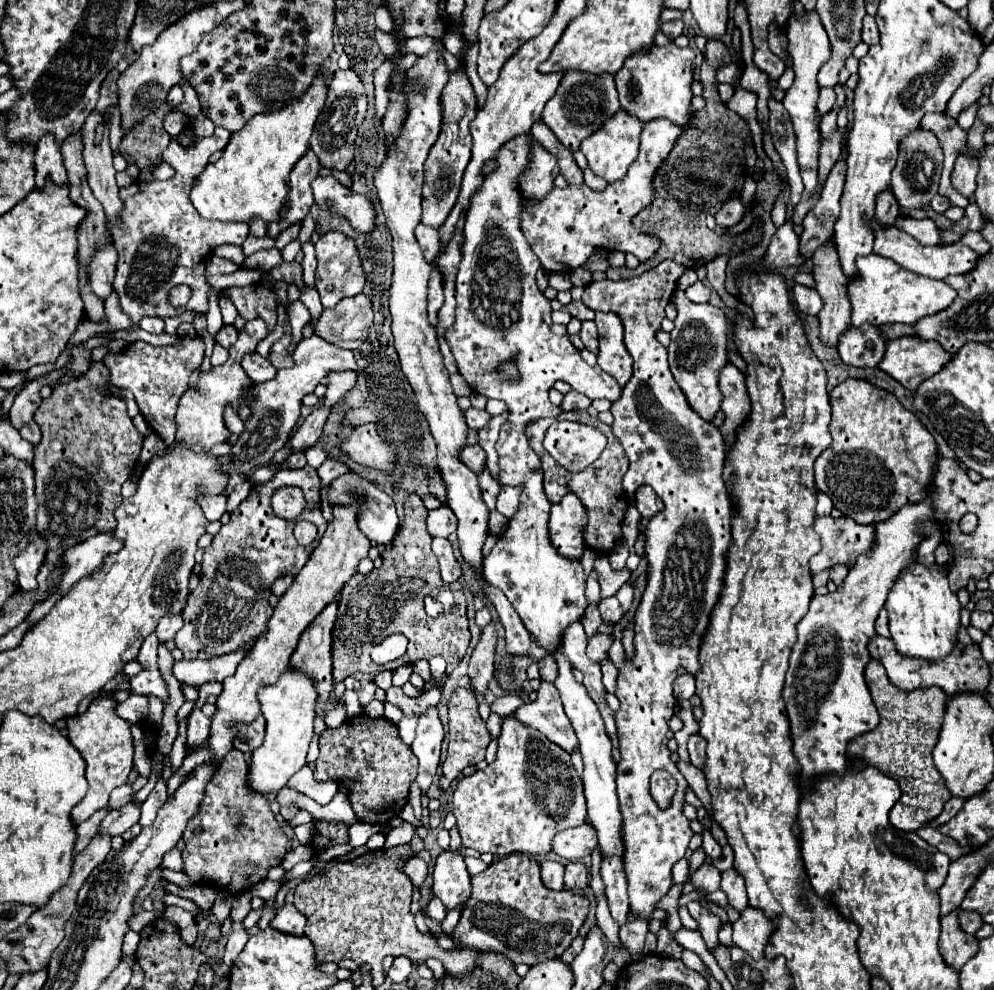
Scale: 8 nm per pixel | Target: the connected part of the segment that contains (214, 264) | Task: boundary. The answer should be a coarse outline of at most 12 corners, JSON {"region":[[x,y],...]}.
{"region":[[210,255],[206,269],[214,273],[234,273],[236,263]]}

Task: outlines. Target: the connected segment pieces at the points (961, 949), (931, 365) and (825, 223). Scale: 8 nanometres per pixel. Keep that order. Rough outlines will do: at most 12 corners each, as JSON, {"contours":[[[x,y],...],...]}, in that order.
{"contours":[[[958,909],[940,921],[940,953],[956,969],[976,955],[978,939],[960,929]],[[936,341],[886,343],[880,369],[914,391],[952,353]],[[846,153],[828,173],[816,207],[804,217],[800,255],[832,237],[840,215]]]}

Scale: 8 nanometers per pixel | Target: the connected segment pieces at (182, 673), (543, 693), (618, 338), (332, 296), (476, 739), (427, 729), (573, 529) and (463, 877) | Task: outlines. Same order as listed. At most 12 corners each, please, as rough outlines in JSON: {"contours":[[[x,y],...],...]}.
{"contours":[[[248,647],[208,661],[174,663],[174,677],[192,687],[224,681]],[[550,681],[514,717],[572,753],[576,733]],[[598,311],[598,365],[624,387],[632,357],[616,313]],[[352,239],[316,243],[316,289],[326,309],[366,283]],[[474,693],[448,701],[448,751],[440,787],[484,761],[492,737]],[[438,707],[420,715],[412,751],[426,791],[440,763],[444,725]],[[576,493],[552,505],[548,531],[562,557],[582,559],[586,509]],[[442,851],[434,865],[434,895],[448,911],[472,895],[464,857]]]}

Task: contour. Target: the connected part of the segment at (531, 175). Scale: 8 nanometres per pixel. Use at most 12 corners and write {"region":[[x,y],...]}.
{"region":[[532,141],[520,179],[528,201],[542,201],[558,175],[556,157]]}

